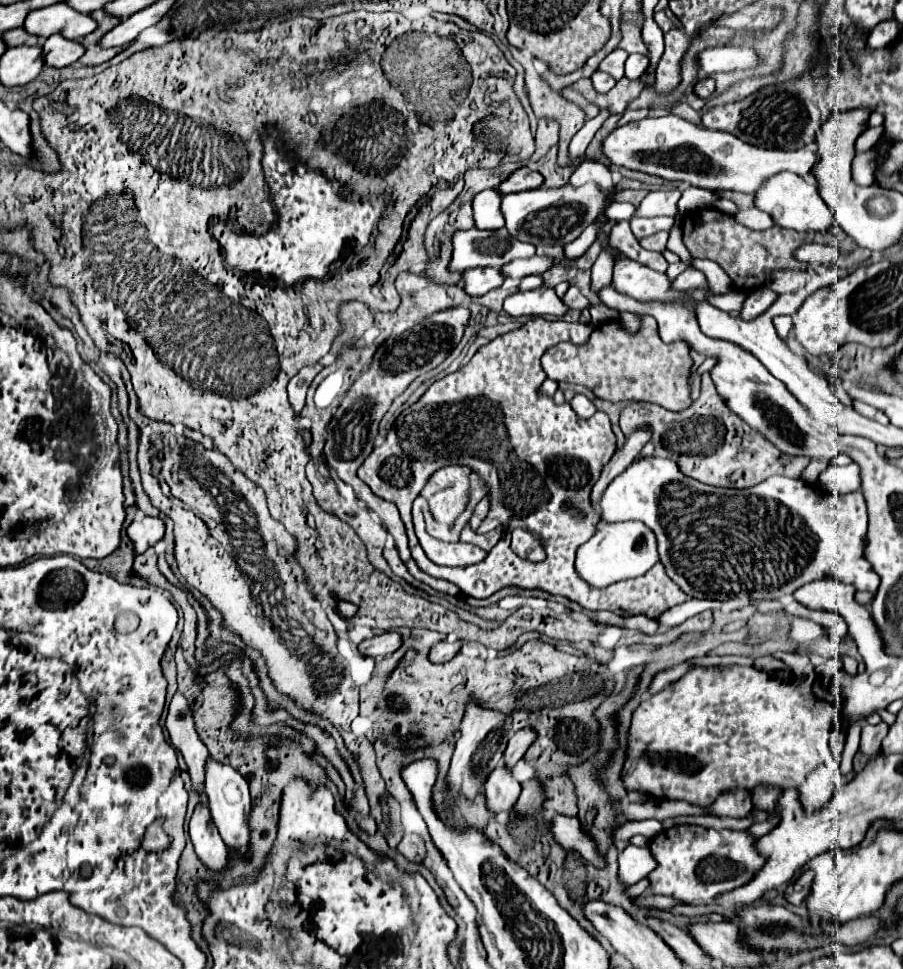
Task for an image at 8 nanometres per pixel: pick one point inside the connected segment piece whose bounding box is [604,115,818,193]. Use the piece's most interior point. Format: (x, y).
(669, 147)

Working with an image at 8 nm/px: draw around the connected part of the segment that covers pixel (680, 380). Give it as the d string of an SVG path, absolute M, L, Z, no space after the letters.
M642 317L642 329L636 335L628 335L620 327L610 327L610 323L598 325L590 339L584 345L574 343L558 343L550 347L541 358L542 367L554 381L568 381L586 385L596 397L608 401L650 401L658 403L668 411L680 413L692 405L690 399L690 373L692 373L692 359L690 347L684 341L674 341L666 345L658 335L658 325L652 317Z

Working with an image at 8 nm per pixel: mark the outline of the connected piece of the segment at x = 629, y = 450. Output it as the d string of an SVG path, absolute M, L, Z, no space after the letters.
M636 429L636 431L626 439L626 443L614 453L614 457L612 457L610 463L604 467L598 483L596 483L594 489L592 489L592 503L594 503L596 507L598 507L598 501L600 501L602 493L604 493L604 489L610 485L610 481L612 481L616 475L620 475L620 473L640 455L642 447L650 441L650 437L652 437L652 431L650 431L650 429Z

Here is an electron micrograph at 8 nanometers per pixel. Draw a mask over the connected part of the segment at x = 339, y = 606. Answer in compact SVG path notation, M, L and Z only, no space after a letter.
M336 599L336 611L338 611L342 617L352 619L352 617L356 615L358 607L356 607L354 603L348 603L348 601L340 601L340 599Z

